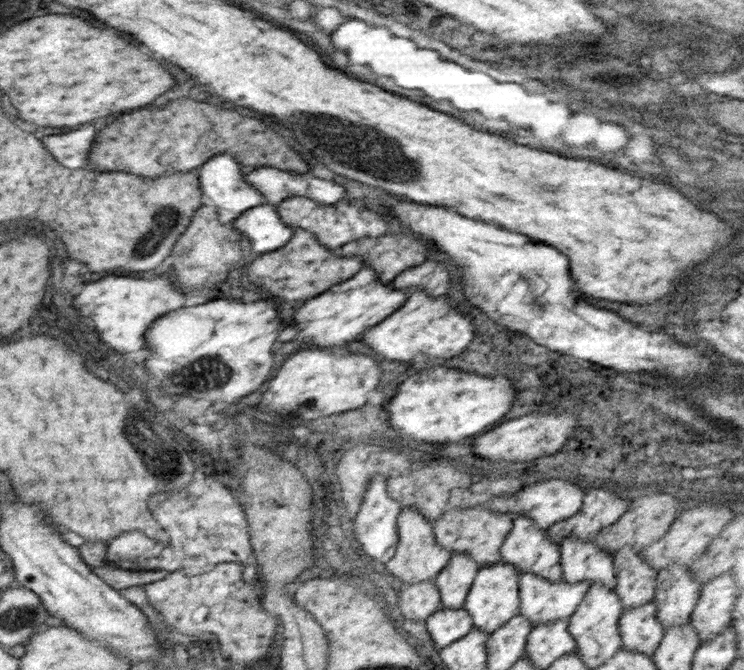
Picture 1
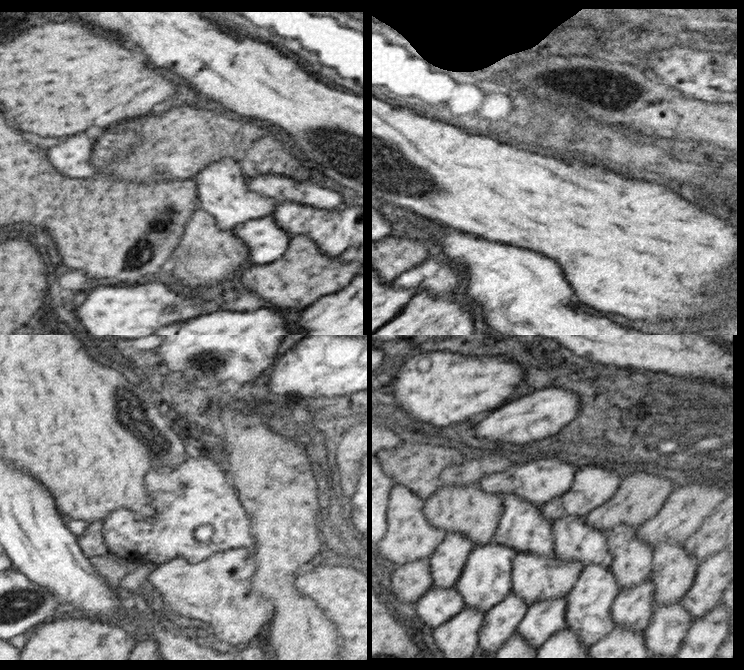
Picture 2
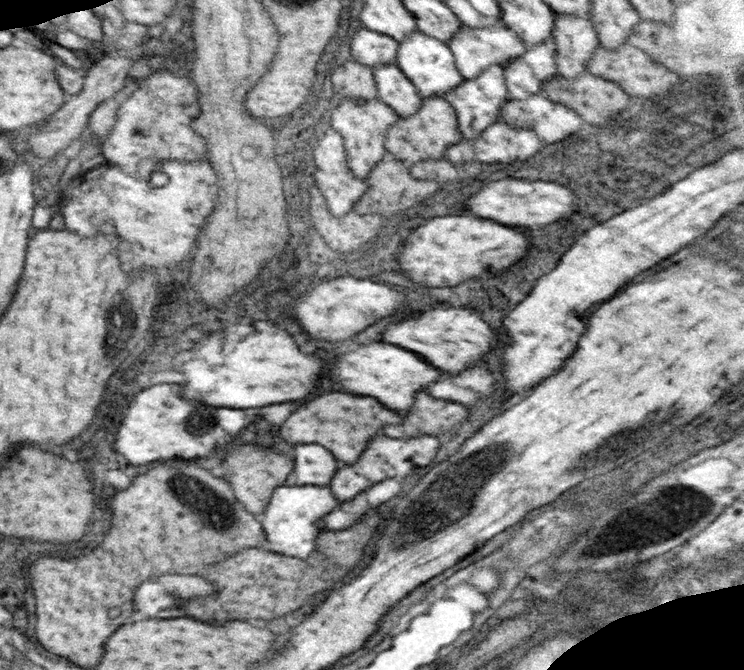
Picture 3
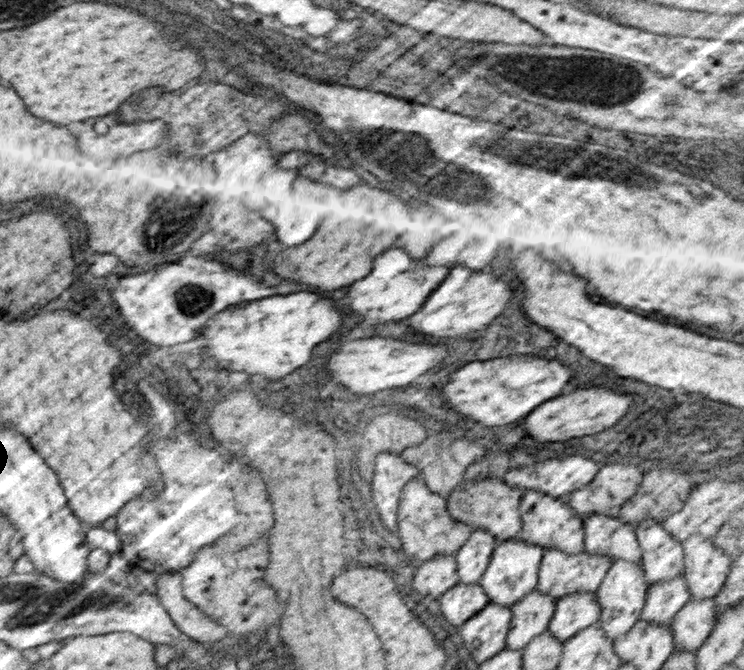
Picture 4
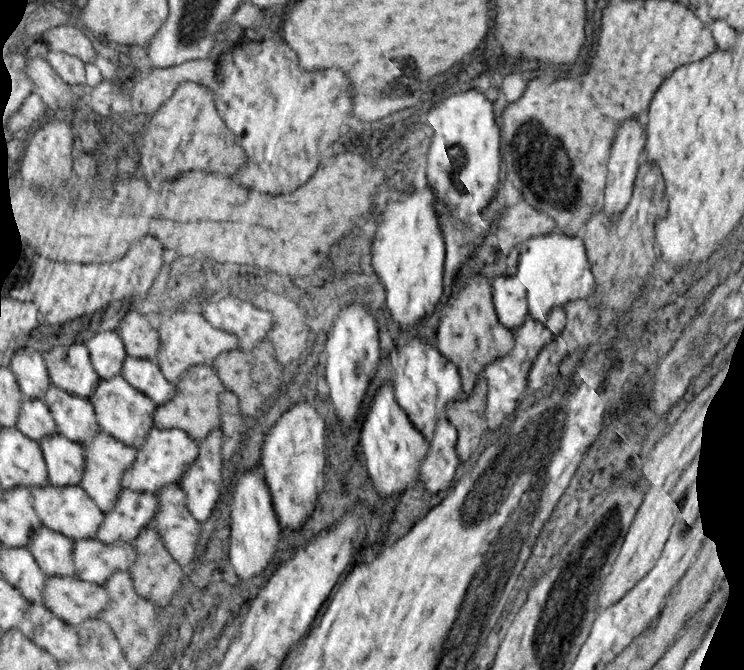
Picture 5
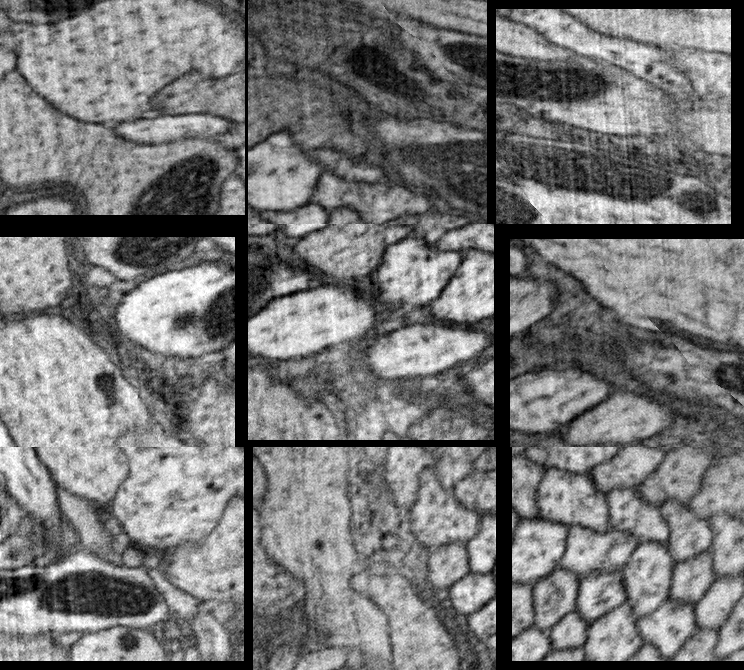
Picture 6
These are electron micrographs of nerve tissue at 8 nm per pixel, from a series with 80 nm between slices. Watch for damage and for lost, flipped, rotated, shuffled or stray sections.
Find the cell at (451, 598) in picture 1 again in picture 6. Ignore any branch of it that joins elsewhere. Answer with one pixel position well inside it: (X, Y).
(486, 547)

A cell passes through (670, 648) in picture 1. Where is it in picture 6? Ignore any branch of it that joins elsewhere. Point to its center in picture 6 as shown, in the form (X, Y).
(714, 609)

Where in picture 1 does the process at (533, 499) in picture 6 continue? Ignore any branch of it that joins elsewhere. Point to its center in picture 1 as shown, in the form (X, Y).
(477, 533)

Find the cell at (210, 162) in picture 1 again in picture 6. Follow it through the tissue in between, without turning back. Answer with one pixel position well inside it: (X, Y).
(275, 175)

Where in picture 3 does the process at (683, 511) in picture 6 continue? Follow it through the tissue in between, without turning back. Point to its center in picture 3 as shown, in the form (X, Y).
(576, 40)

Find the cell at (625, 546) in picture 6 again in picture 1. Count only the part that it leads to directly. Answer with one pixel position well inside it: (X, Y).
(540, 601)

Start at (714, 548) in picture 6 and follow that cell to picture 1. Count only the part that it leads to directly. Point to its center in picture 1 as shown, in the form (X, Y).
(676, 593)

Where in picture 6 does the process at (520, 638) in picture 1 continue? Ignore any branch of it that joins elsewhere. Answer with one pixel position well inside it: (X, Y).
(555, 596)

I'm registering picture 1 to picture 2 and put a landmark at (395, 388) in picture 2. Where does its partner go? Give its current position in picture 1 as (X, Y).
(406, 400)

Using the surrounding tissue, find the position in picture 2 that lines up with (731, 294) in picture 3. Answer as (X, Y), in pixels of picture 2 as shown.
(722, 284)

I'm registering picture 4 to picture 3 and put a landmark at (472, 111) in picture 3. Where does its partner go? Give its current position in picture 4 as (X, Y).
(539, 524)

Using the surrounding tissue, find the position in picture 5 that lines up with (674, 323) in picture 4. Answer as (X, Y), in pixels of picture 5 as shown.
(309, 629)

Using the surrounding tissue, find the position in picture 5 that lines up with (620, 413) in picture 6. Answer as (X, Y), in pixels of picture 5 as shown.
(262, 546)

